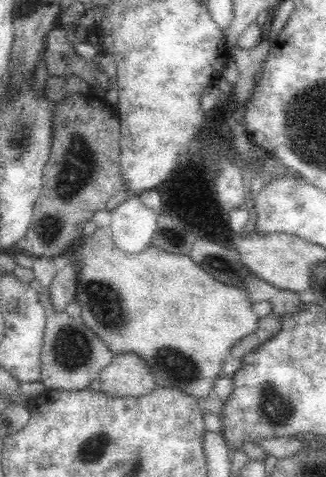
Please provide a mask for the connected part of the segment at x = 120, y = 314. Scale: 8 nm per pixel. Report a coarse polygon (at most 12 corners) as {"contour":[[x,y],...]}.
{"contour":[[69,251],[80,315],[156,387],[213,394],[257,331],[247,292],[185,254]]}

